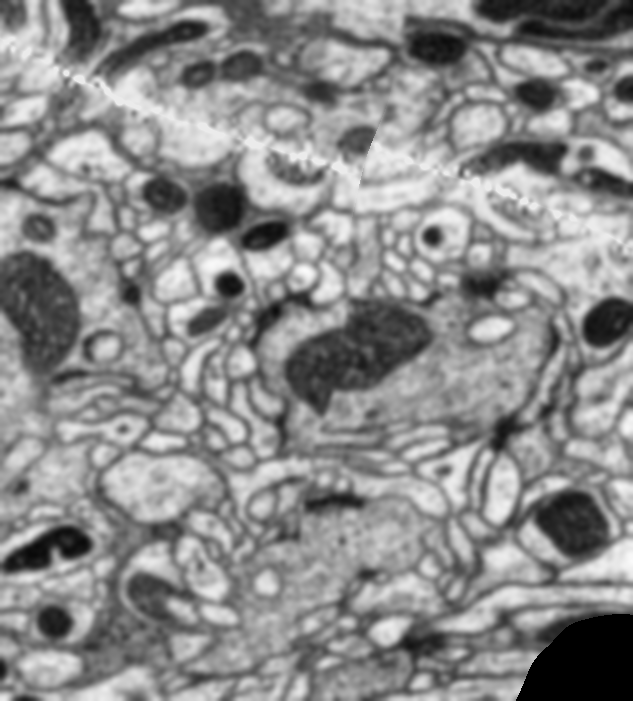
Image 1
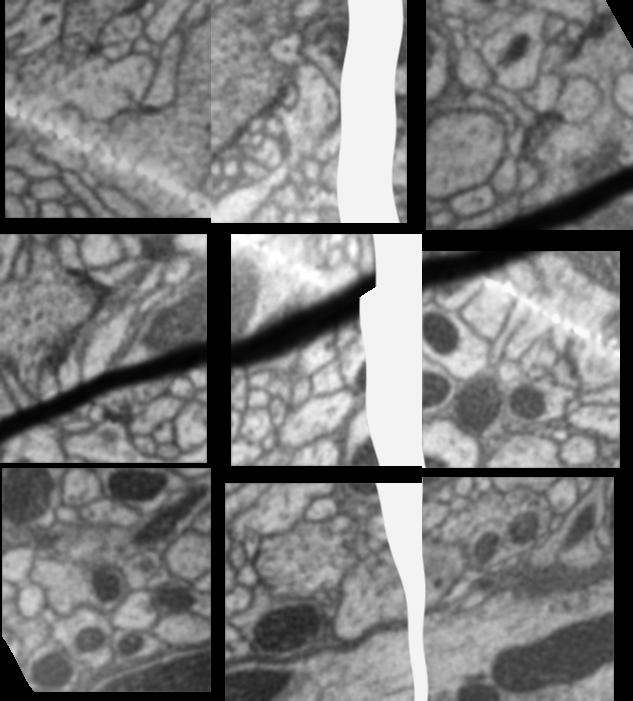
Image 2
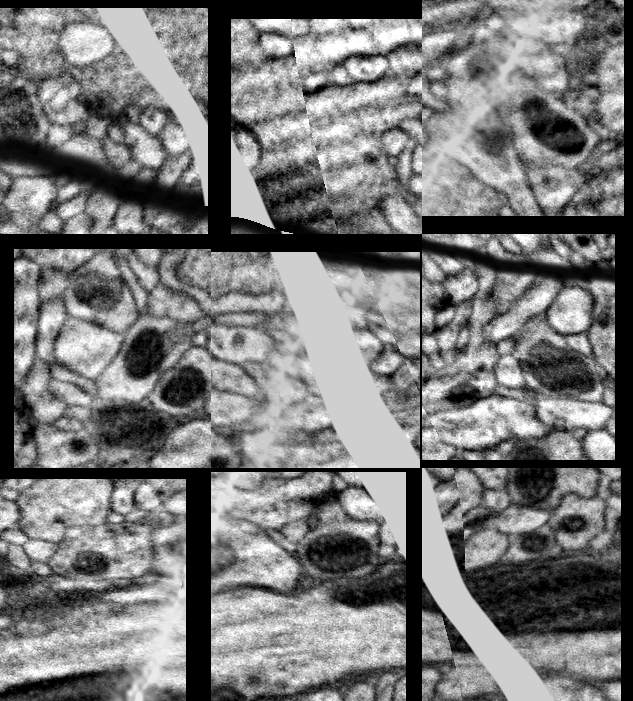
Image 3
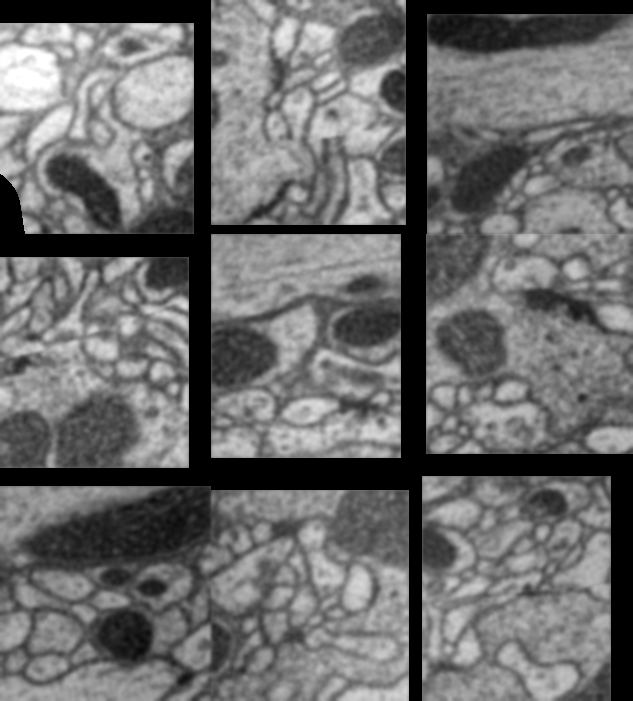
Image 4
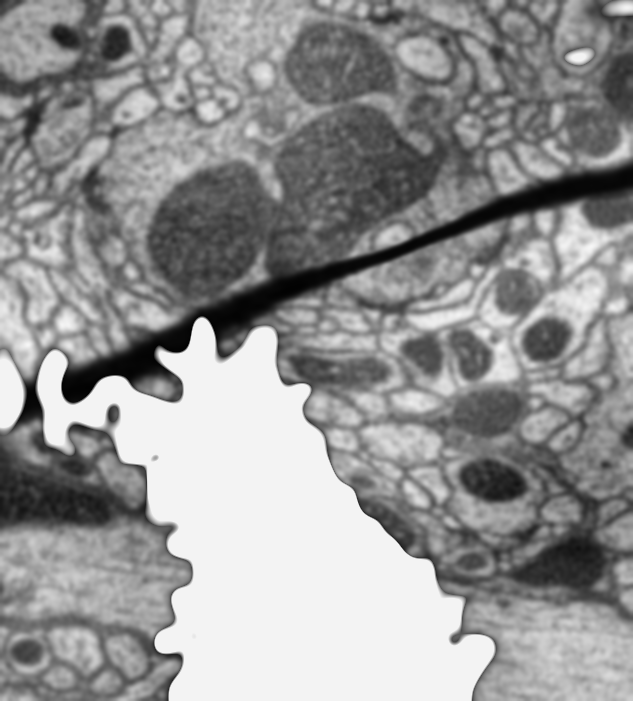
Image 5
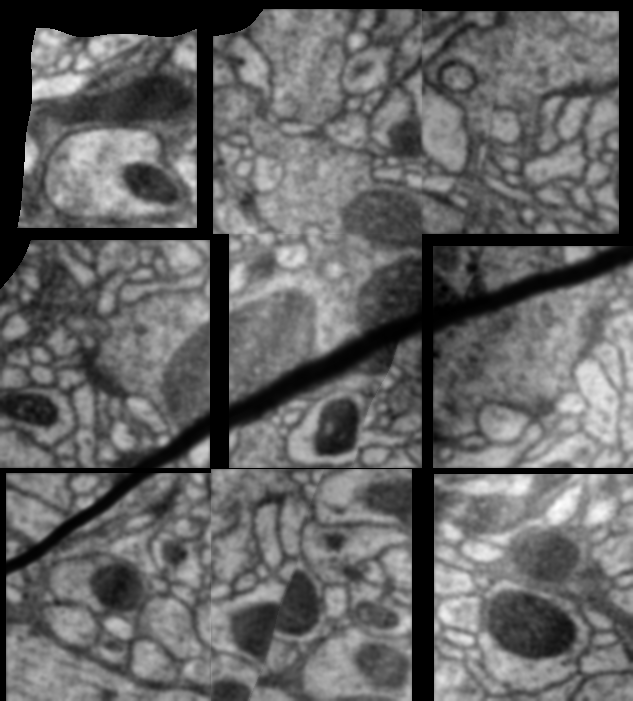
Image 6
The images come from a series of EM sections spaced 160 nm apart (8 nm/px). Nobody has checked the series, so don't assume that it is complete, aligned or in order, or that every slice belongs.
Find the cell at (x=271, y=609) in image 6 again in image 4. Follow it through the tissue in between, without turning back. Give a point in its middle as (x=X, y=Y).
(x=341, y=376)

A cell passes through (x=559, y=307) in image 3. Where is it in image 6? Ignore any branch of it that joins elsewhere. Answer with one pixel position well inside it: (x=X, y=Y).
(x=44, y=413)

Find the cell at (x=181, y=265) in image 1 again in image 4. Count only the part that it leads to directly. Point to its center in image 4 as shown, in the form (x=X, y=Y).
(x=335, y=125)

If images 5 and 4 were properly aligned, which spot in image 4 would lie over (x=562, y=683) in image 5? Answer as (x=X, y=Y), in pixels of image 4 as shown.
(x=445, y=69)

